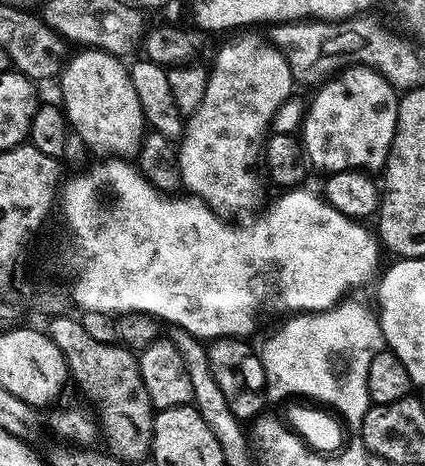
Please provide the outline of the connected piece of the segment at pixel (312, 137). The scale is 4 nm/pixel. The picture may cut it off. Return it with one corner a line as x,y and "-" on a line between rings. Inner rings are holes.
349,67
332,79
316,88
313,103
308,104
305,122
302,123
299,138
305,149
306,160
313,163
324,173
334,171
363,171
366,173
380,172
385,166
391,141
395,137
397,124
398,92
377,71
369,67

